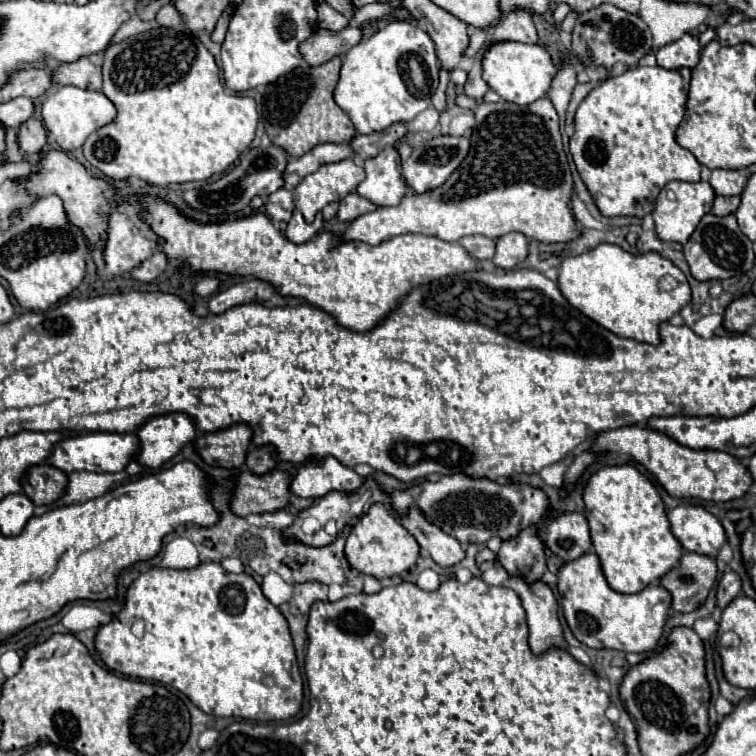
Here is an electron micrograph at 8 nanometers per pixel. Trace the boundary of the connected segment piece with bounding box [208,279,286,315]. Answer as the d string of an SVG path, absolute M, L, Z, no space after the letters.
M248 279L244 283L238 283L218 295L214 295L208 303L210 313L224 313L226 309L242 303L260 303L266 307L278 307L286 305L286 299L280 297L268 283L258 279Z

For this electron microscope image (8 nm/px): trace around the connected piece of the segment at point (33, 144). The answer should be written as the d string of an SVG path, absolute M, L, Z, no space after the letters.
M30 119L18 127L18 145L24 153L40 153L46 147L46 129L42 121Z

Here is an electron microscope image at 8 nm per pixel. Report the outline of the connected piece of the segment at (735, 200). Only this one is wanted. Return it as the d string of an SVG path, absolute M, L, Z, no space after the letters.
M716 197L712 213L718 217L726 217L730 213L736 213L738 205L740 205L740 197Z

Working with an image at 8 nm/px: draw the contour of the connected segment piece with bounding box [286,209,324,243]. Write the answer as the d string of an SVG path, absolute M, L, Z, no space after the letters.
M298 209L294 211L290 223L288 223L288 229L286 229L286 237L292 241L292 243L306 243L310 241L320 229L322 229L322 223L324 223L324 217L322 213L318 213L318 217L312 221L312 223L306 223L304 217L298 213Z

